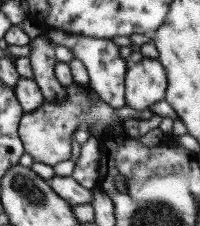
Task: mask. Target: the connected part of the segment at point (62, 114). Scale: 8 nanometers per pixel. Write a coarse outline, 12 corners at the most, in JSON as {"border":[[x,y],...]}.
{"border":[[81,93],[21,116],[25,153],[53,167],[72,155],[79,124],[152,117]]}

